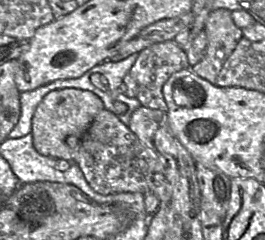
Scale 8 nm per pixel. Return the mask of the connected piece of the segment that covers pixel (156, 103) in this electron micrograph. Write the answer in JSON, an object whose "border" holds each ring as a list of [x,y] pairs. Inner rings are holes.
{"border":[[[175,40],[153,43],[138,54],[130,70],[138,85],[136,98],[142,106],[167,113],[163,86],[174,73],[188,68],[187,52]]]}

